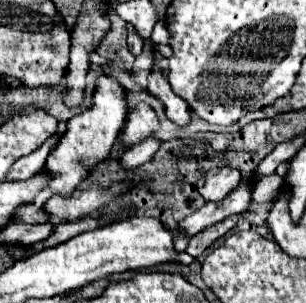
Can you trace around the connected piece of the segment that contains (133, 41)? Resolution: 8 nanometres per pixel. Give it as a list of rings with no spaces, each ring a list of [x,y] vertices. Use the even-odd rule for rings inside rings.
[[[126,24],[126,28],[128,28],[128,48],[130,48],[130,52],[132,52],[134,56],[138,56],[138,54],[142,52],[142,48],[144,48],[144,42],[142,42],[140,36],[134,32],[132,24]]]

